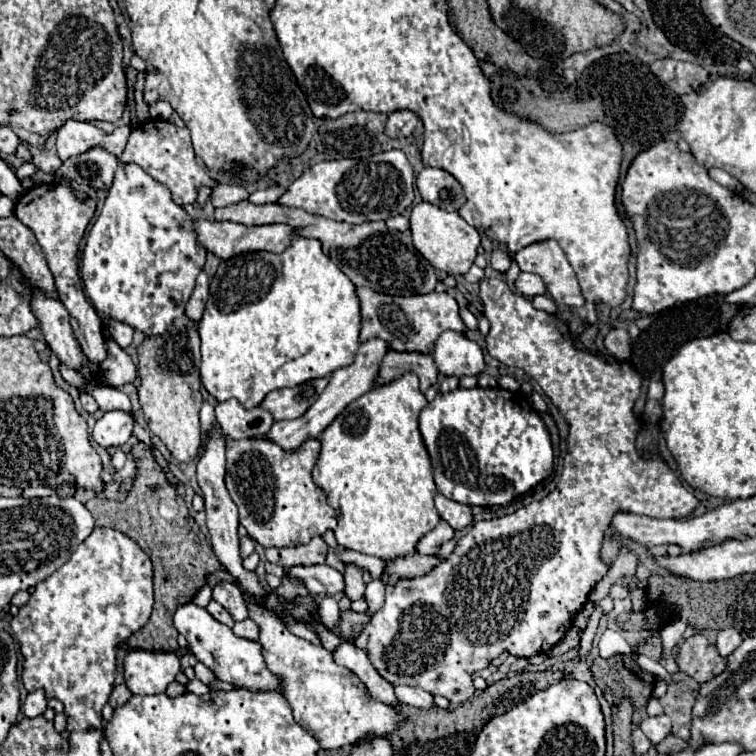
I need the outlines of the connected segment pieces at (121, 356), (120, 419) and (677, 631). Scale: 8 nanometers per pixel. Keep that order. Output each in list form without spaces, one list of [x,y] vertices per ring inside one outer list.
[[[107,339],[107,349],[109,349],[109,355],[101,363],[101,373],[105,375],[107,385],[121,387],[127,383],[135,383],[137,367],[135,367],[133,359],[113,339]]]
[[[109,411],[95,423],[93,439],[105,449],[121,447],[133,435],[133,423],[133,411]]]
[[[671,623],[673,627],[667,627],[663,633],[661,633],[661,639],[663,639],[663,655],[665,657],[673,657],[673,651],[677,647],[677,643],[681,641],[683,633],[685,633],[685,625],[683,623]]]

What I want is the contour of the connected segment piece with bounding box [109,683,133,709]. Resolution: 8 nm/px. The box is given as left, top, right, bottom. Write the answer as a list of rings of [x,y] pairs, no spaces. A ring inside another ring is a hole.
[[[121,683],[121,685],[117,685],[115,689],[113,689],[113,693],[111,693],[111,699],[109,699],[109,703],[111,703],[111,707],[115,709],[115,707],[121,707],[123,703],[127,703],[127,699],[131,699],[131,691],[127,691],[127,685],[125,683]]]

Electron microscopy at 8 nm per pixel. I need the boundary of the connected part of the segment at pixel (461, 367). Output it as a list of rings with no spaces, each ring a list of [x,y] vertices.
[[[445,331],[435,341],[433,359],[443,375],[475,375],[485,369],[481,347],[465,333]]]

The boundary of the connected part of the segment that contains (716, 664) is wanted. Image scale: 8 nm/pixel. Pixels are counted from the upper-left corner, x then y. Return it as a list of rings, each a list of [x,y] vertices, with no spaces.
[[[705,635],[689,637],[675,655],[681,671],[691,675],[699,683],[711,681],[715,675],[727,669],[725,661],[715,653],[715,647],[705,639]]]

